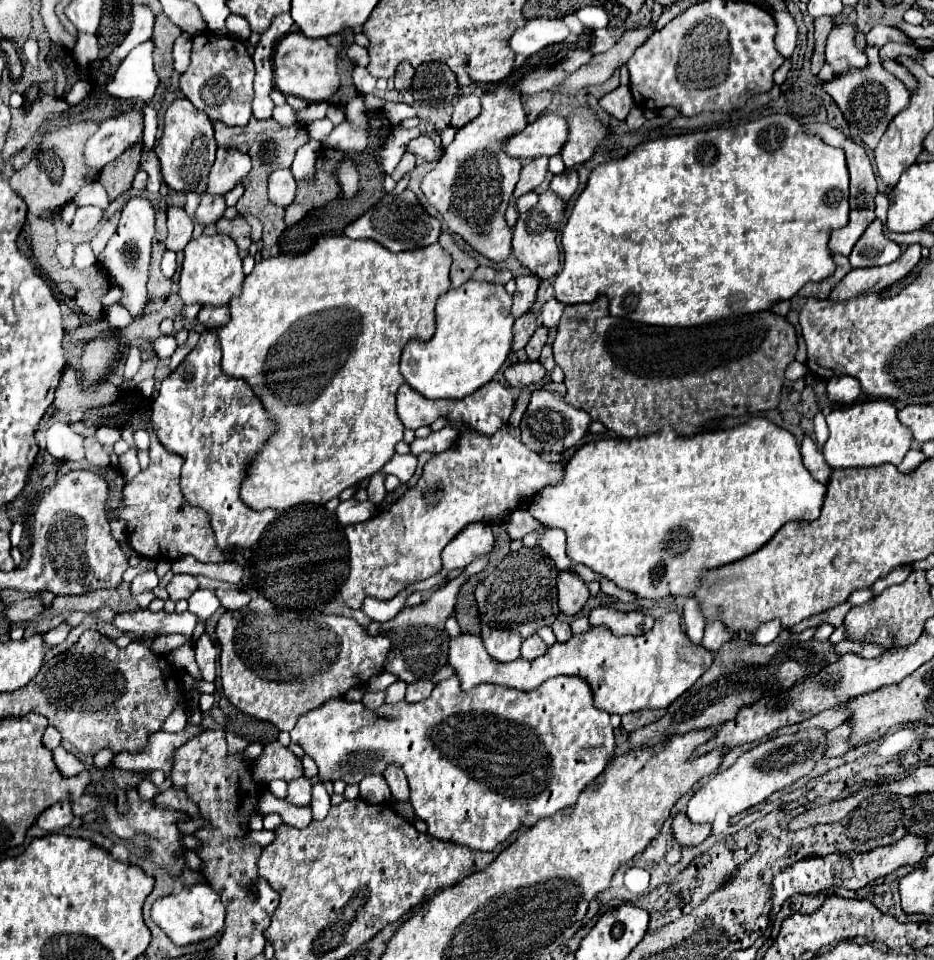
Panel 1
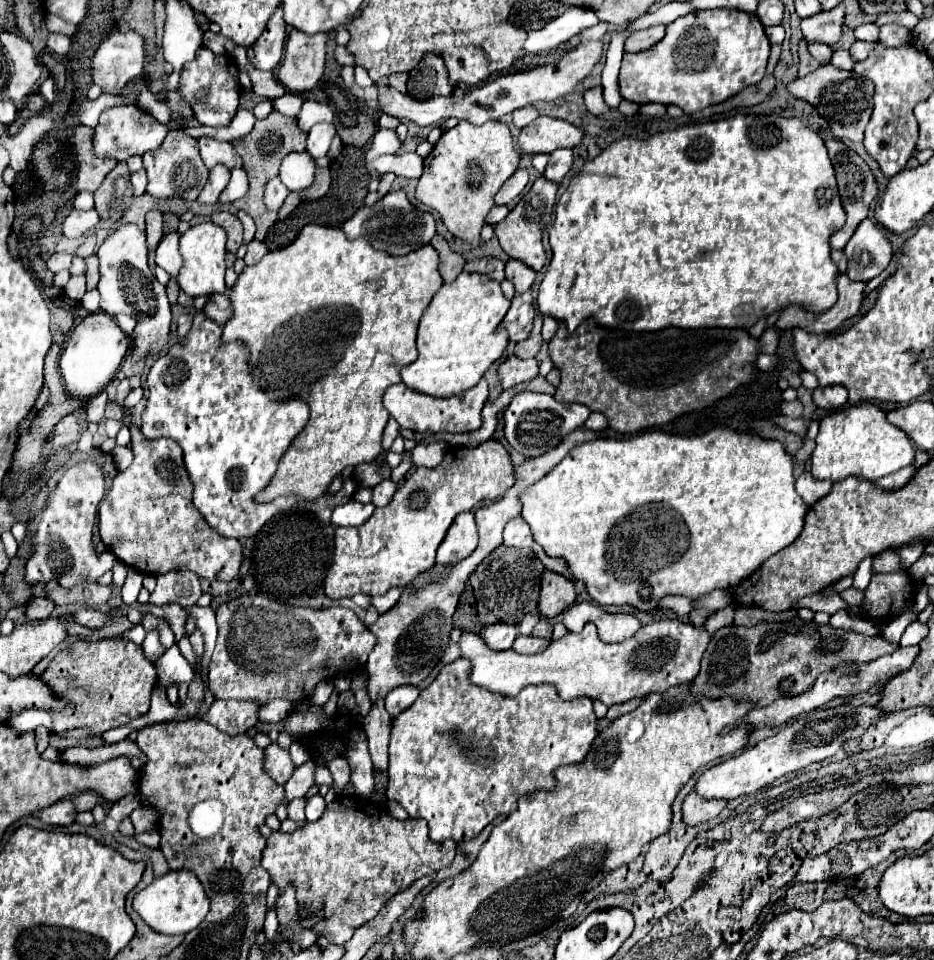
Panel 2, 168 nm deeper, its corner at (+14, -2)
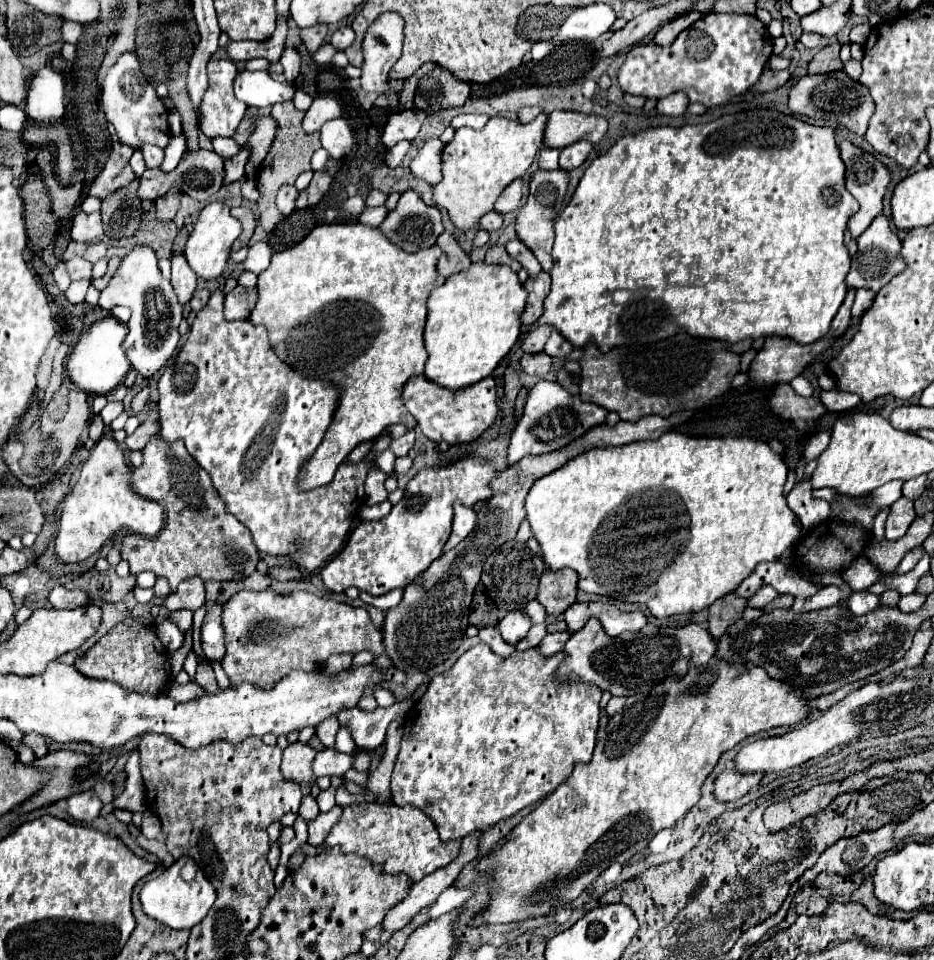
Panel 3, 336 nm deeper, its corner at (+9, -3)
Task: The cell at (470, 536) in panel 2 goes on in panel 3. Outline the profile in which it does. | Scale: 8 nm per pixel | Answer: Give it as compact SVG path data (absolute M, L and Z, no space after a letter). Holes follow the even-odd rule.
M457 503L453 517L453 535L449 537L449 543L445 543L445 551L457 547L475 529L475 525L477 525L475 511L469 507L461 507L461 503Z

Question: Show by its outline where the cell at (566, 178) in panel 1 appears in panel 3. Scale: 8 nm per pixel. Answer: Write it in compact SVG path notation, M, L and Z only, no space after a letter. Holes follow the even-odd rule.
M579 141L579 143L573 143L573 145L565 147L565 149L561 149L559 169L567 171L567 173L573 171L573 169L577 169L577 167L587 159L591 147L593 147L593 145L591 145L589 141Z

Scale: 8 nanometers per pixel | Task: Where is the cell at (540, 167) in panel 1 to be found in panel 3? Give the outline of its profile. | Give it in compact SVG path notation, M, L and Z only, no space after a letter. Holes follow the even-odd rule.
M515 179L497 199L495 203L495 211L499 213L509 213L509 211L515 211L521 203L521 197L523 197L523 179Z

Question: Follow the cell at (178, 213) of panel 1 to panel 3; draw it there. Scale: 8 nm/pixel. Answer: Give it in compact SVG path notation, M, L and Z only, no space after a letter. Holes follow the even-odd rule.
M175 253L171 257L171 285L177 293L179 303L189 303L189 299L193 297L195 285L197 285L197 275L195 271L191 271L191 267L187 265L187 259L181 253Z

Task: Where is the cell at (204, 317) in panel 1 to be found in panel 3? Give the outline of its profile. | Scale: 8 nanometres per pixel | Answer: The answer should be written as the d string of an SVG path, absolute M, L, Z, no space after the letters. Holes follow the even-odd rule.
M237 285L231 293L225 295L225 319L229 321L247 319L255 303L257 303L257 291Z

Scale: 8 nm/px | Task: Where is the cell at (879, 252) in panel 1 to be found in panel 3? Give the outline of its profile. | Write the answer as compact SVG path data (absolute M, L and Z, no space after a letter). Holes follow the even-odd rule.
M883 215L873 219L873 223L867 227L867 231L863 231L861 237L857 239L857 245L859 245L859 251L851 259L851 271L845 279L847 285L853 287L853 289L867 287L867 289L879 291L881 285L885 285L893 275L897 275L905 267L905 263L901 259L901 253L899 253L901 251L901 241L895 235L895 231L891 229L889 219L883 217Z

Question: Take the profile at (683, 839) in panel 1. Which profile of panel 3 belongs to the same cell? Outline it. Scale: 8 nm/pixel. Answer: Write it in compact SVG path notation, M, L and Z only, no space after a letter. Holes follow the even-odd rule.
M723 771L717 775L713 785L713 797L721 803L731 803L741 799L749 789L757 787L761 775L737 775L735 771Z

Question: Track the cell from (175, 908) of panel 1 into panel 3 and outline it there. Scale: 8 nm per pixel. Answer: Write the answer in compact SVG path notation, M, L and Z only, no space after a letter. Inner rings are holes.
M189 857L177 859L157 879L147 881L141 889L141 895L139 895L145 915L149 915L151 919L157 919L159 923L165 923L167 927L173 927L173 929L191 929L197 923L201 923L201 919L209 913L209 909L213 907L215 897L217 897L215 891L213 891L213 885L205 879L201 869L197 869L197 875L195 875L193 881L185 881L181 877L181 869L185 867L187 859Z

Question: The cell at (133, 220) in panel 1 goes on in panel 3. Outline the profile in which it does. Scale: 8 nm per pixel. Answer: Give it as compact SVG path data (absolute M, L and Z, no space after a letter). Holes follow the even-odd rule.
M135 245L123 259L109 285L101 291L99 301L113 301L109 305L125 305L131 309L131 319L127 323L129 333L125 339L127 357L137 373L143 377L153 377L177 351L179 345L179 323L181 323L181 303L171 287L171 283L161 275L157 265L157 255L149 245Z

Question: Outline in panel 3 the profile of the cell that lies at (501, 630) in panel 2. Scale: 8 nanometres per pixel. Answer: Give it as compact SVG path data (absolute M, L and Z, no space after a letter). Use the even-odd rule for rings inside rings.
M511 611L497 623L503 641L511 645L521 641L527 635L529 627L531 627L531 619L525 615L525 611Z

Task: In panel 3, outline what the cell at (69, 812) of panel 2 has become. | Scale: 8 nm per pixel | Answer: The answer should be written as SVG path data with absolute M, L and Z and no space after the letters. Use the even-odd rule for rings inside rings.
M85 791L67 799L67 813L79 823L91 823L95 817L99 817L101 807L103 805L93 791Z

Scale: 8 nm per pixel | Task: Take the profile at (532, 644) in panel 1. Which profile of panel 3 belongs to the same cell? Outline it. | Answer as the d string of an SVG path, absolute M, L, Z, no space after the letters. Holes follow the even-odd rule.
M563 631L563 633L549 633L541 643L539 643L539 651L541 651L541 655L545 655L545 657L551 657L551 655L555 655L555 653L559 653L561 649L563 649L563 645L567 643L567 639L569 639L569 635L571 635L571 631Z

